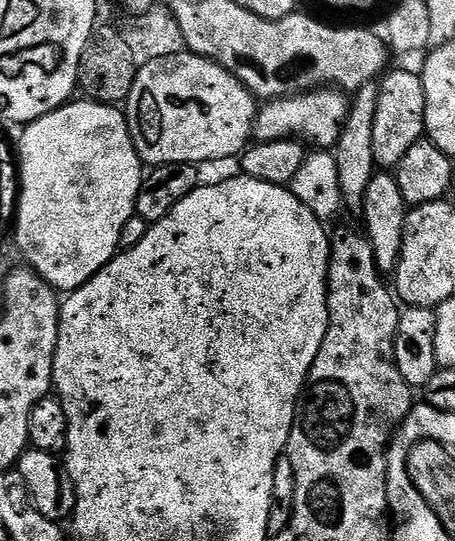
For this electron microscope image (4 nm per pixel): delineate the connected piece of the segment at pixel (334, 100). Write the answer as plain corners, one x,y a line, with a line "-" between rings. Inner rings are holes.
321,87
306,93
295,93
293,97
268,99
259,106
256,114
254,137
257,142
295,139
305,146
328,151
338,143
349,112
349,98
335,87

